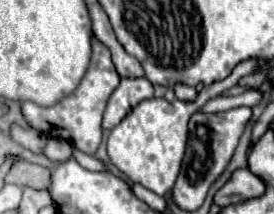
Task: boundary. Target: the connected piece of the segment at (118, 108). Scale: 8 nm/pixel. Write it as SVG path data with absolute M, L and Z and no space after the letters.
M122 79L118 89L108 99L108 107L104 111L102 127L114 129L140 101L152 99L154 89L148 79Z

